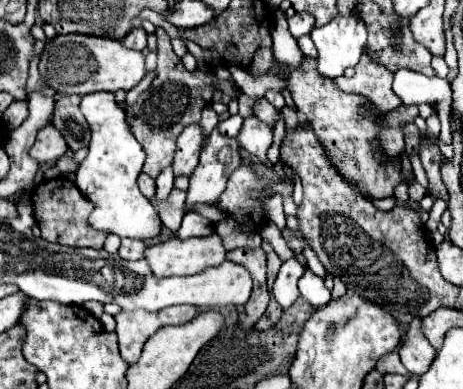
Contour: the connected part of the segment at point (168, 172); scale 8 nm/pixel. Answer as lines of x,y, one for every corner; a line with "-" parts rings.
166,167
156,177
156,199
166,199
172,189
174,189
174,173
172,173
172,167

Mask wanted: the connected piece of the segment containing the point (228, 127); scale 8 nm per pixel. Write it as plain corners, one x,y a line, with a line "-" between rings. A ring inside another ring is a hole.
239,114
230,115
226,121
220,121
220,123
218,123
218,129
220,129
222,133
230,135
230,137
236,137
238,131
240,131
240,127
242,127
242,117
240,117

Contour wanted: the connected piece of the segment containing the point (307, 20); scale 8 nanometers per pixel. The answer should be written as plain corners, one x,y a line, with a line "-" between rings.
294,13
292,17
288,17
288,29
290,29
292,37
308,35
312,31
312,15
308,15
308,13

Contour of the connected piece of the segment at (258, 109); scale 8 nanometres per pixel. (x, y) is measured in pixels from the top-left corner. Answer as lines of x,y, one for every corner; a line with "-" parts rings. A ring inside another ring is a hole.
264,97
254,103
254,113
256,113
256,117
258,117
262,123
266,123
266,121
272,123
272,121
278,121
278,119
280,119
278,109
276,109
274,105
270,105

